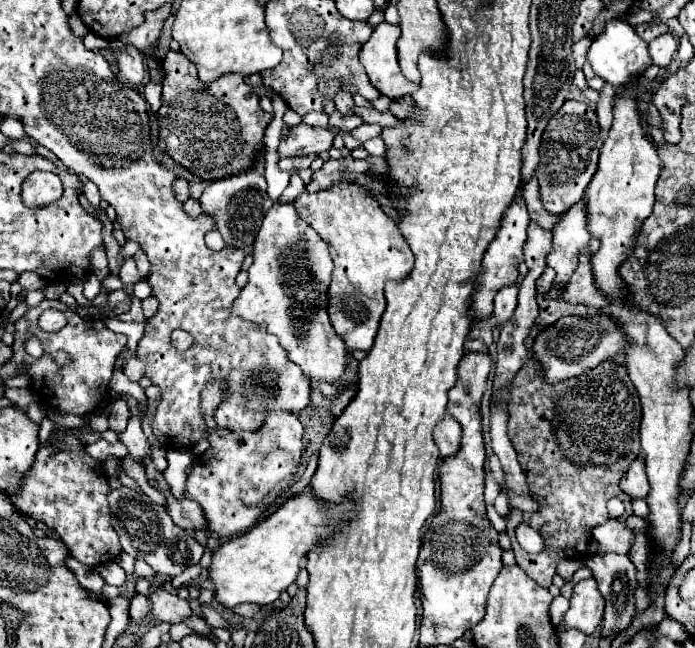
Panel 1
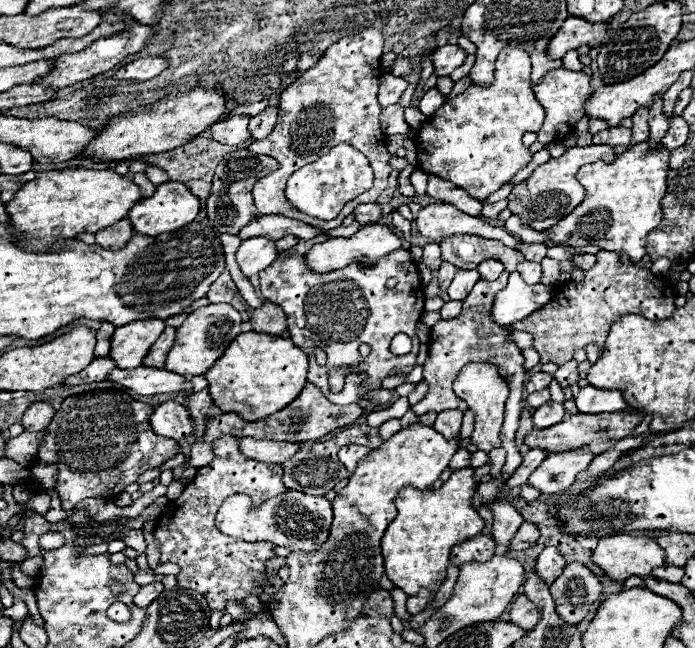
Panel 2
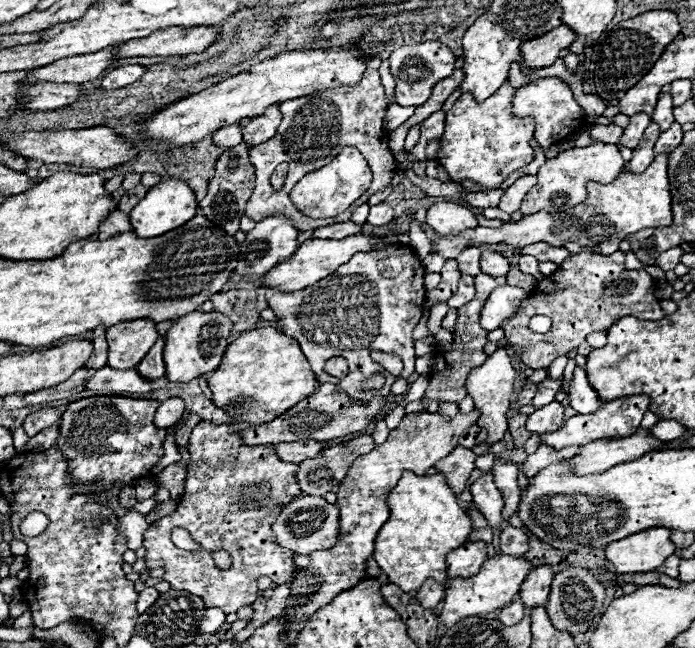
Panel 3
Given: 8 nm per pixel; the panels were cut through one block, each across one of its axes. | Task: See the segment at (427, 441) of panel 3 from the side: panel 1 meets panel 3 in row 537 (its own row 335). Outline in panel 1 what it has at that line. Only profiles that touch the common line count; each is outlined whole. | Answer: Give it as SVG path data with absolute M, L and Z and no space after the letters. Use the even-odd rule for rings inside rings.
M340 184L316 194L302 194L294 204L300 218L330 246L334 272L328 288L328 314L336 334L350 352L370 352L386 310L384 284L388 280L404 280L412 272L414 256L408 242L400 234L398 224L382 212L376 198L356 184Z

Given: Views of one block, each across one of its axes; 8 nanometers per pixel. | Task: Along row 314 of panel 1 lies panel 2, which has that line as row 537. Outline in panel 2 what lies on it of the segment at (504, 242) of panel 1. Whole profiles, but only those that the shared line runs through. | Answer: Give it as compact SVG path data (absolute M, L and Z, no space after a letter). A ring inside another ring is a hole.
M474 536L464 544L456 544L450 552L450 564L462 566L470 562L488 562L494 556L496 542L490 536Z

